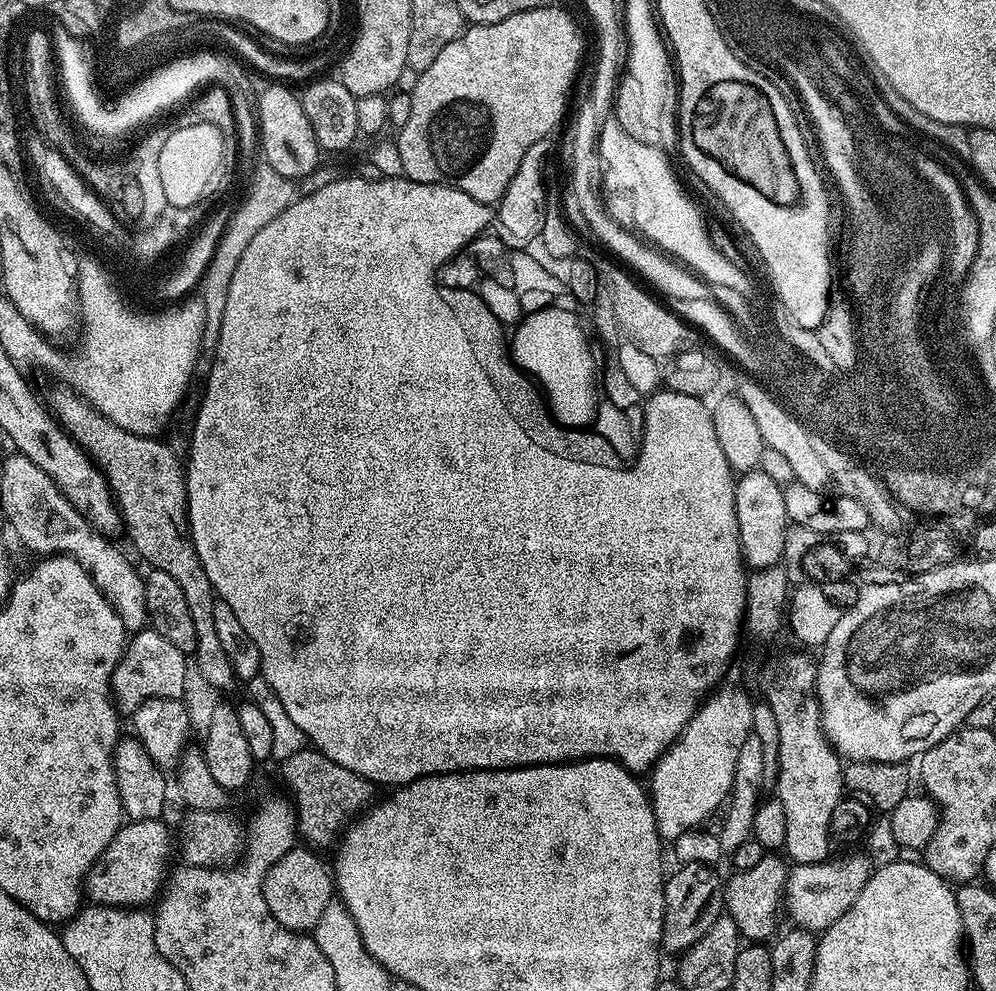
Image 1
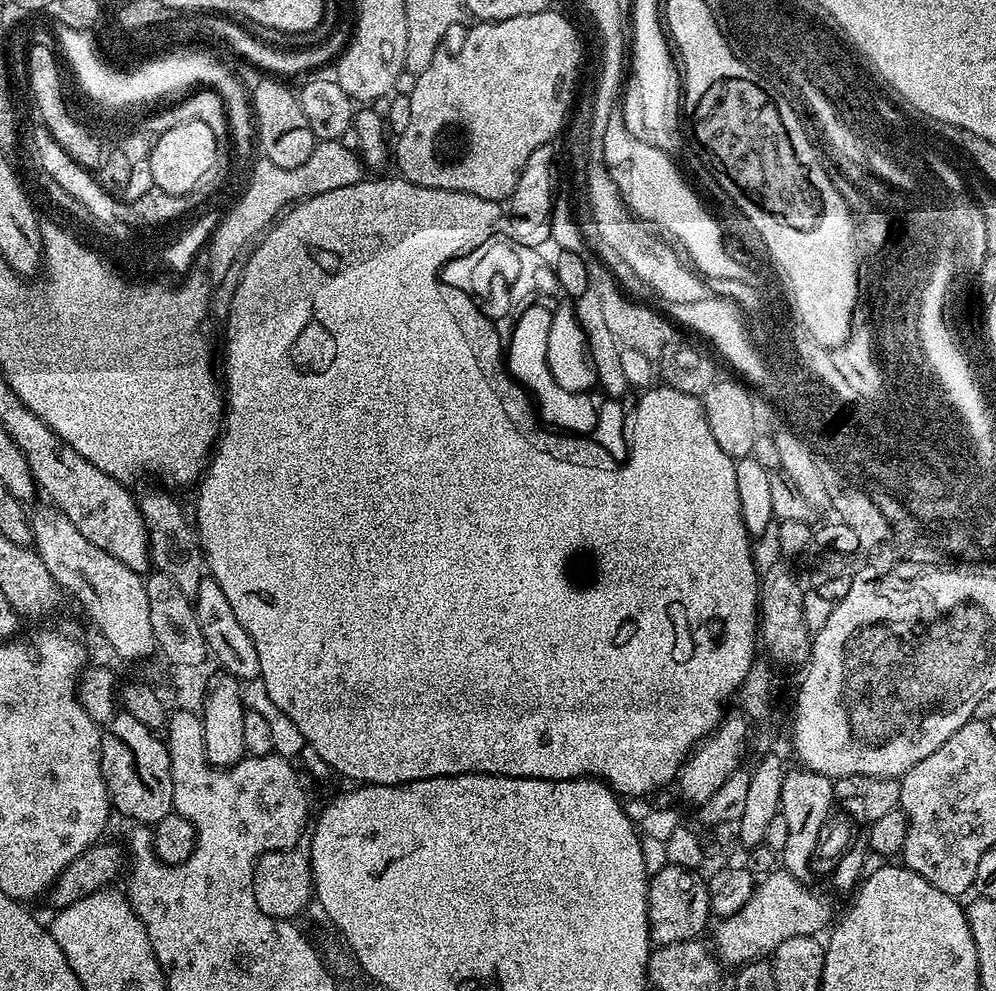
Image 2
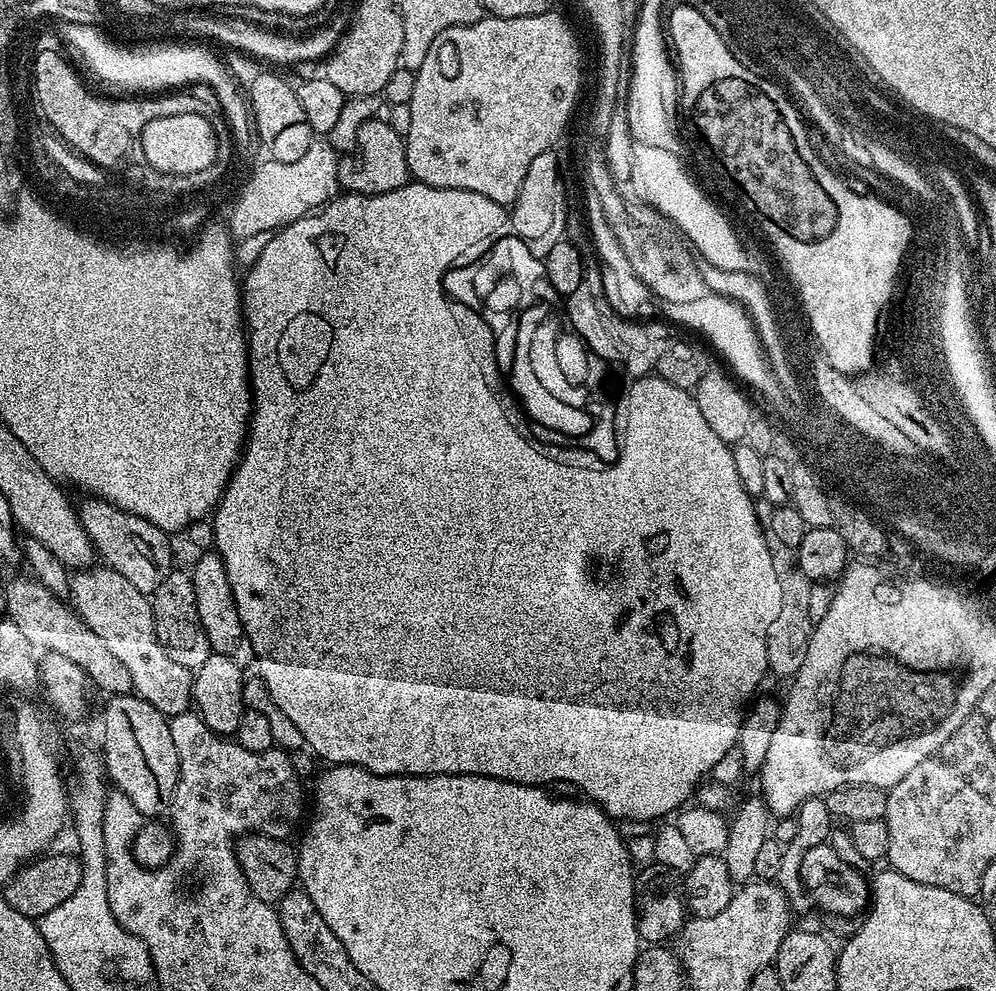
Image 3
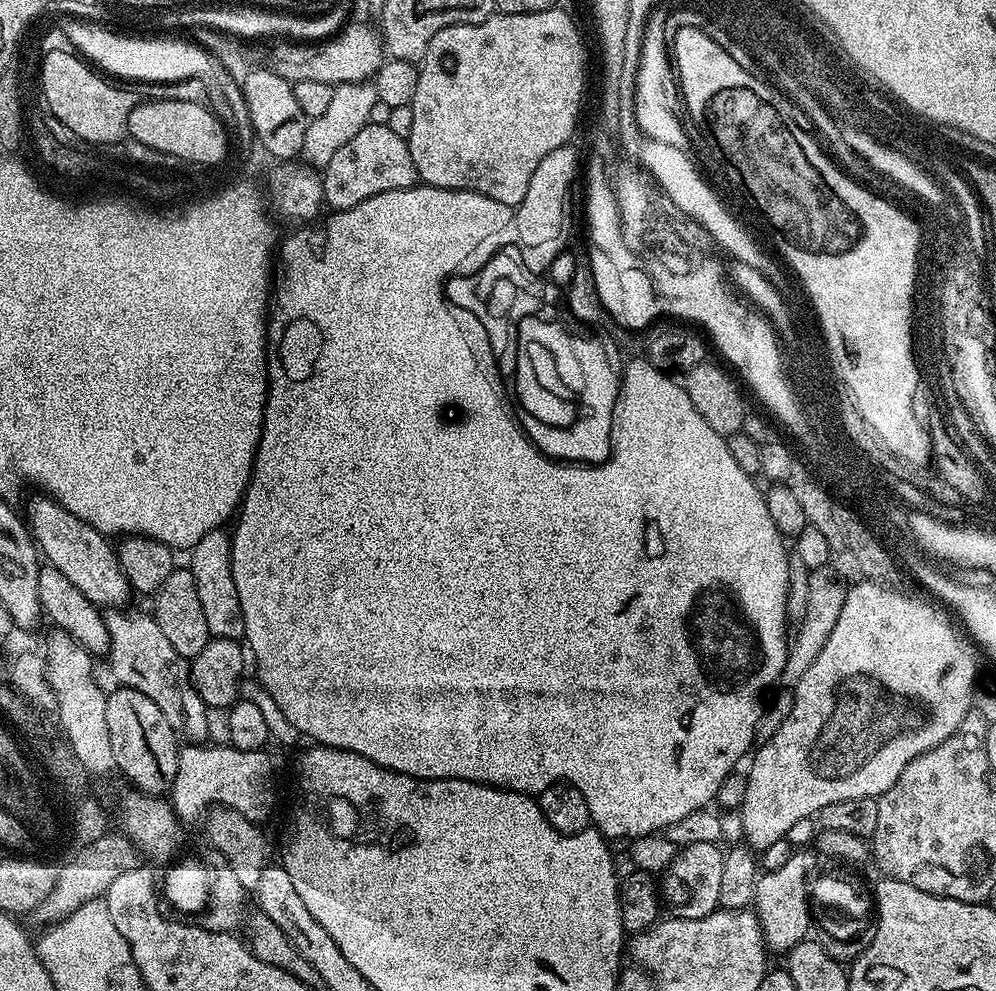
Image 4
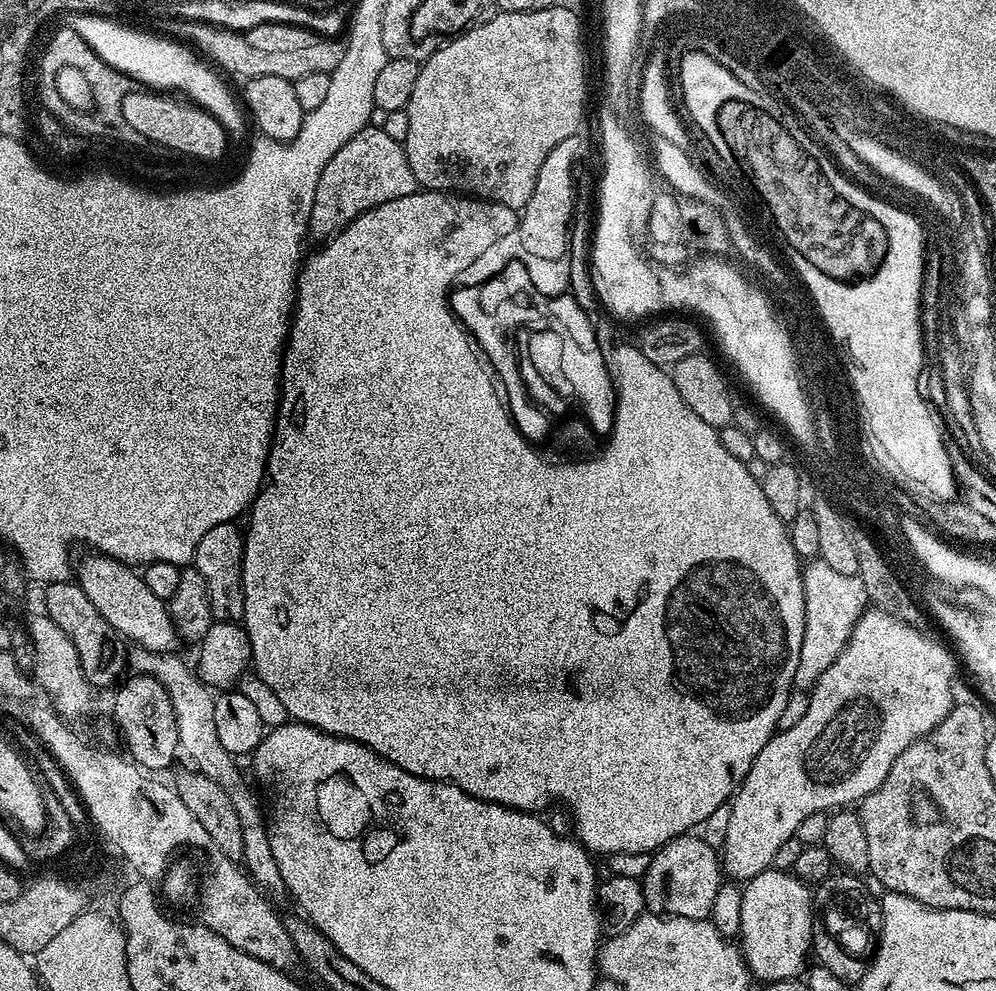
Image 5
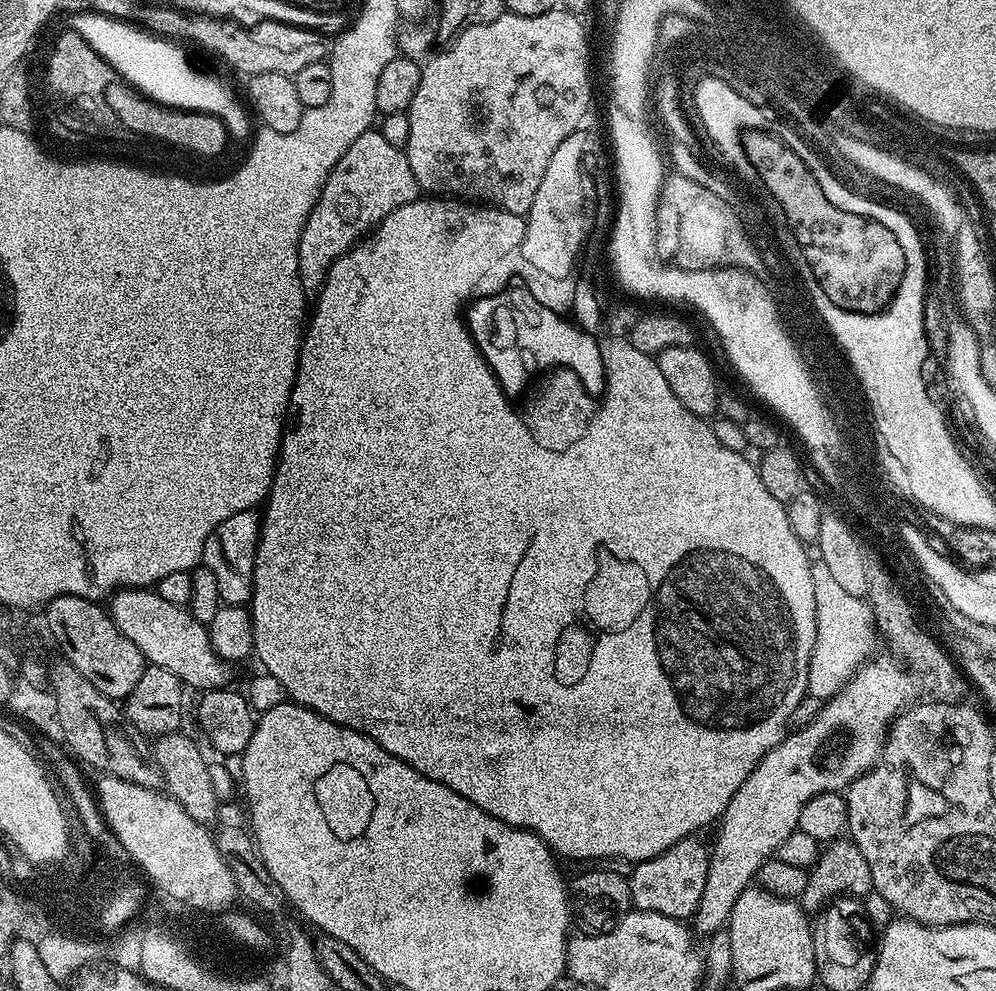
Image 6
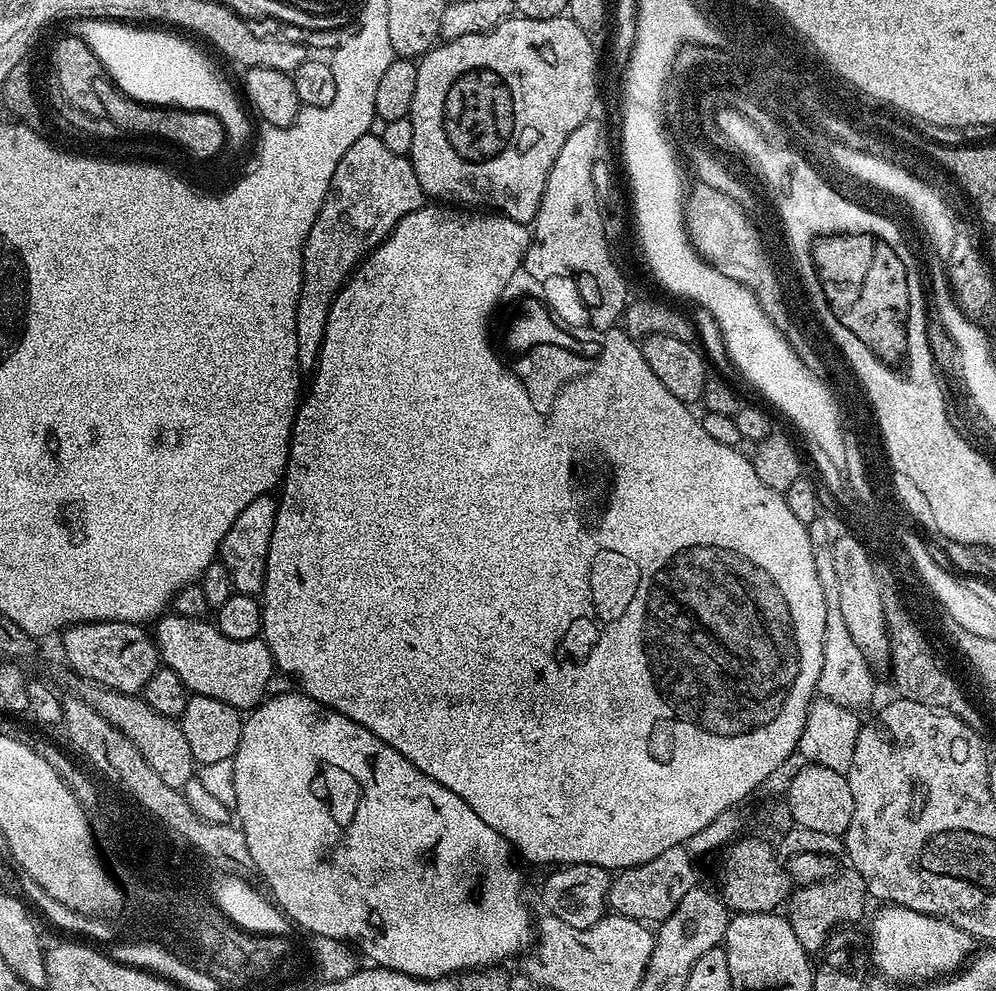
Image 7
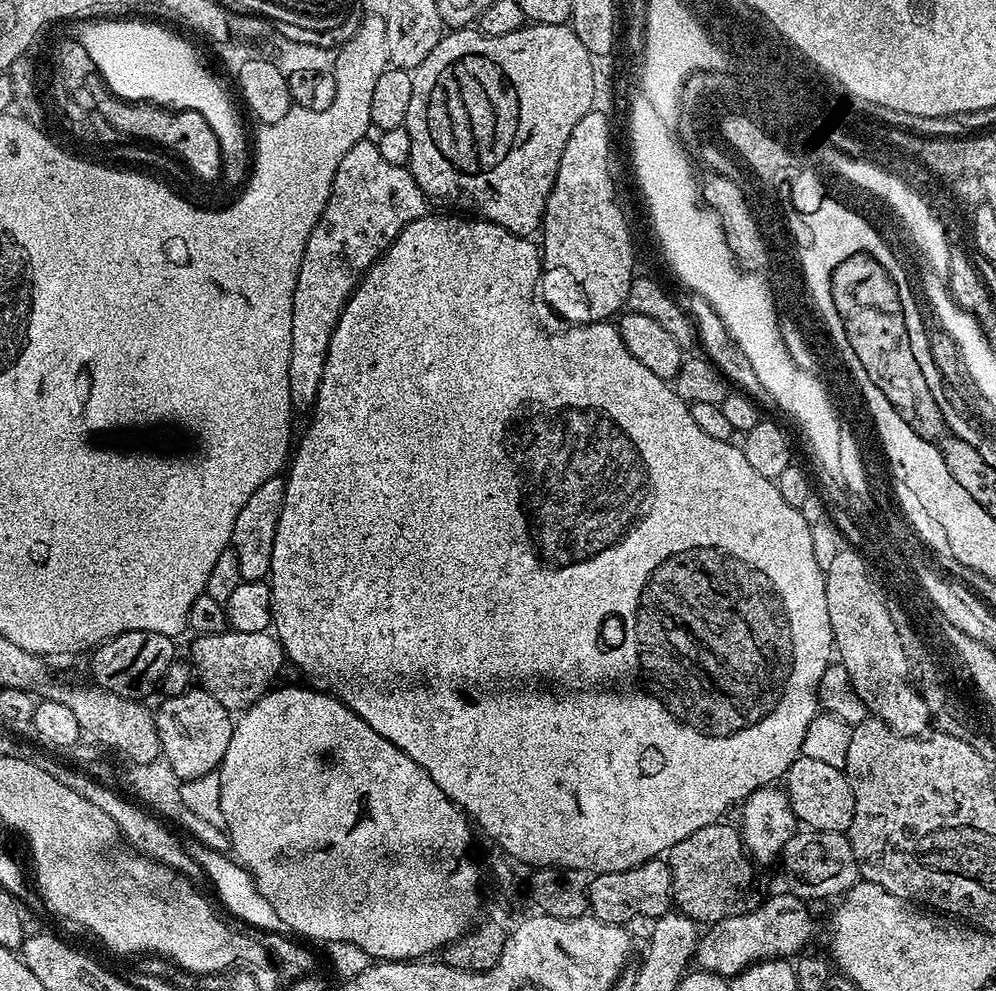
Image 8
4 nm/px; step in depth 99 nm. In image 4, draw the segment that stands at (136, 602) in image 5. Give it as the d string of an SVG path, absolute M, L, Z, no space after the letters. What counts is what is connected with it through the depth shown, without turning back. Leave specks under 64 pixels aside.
M44 494L29 502L26 523L43 559L51 567L62 570L62 574L66 574L66 578L70 578L70 582L78 586L78 590L82 590L82 594L86 594L86 598L90 598L92 604L127 605L128 596L133 595L132 585L128 583L126 574L118 562L113 541L104 533L82 522L82 518L70 514L70 510L66 510L57 500Z

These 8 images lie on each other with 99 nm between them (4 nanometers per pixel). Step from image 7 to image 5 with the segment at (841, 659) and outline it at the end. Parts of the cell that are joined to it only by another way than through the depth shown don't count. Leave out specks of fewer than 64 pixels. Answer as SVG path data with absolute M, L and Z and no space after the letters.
M812 558L803 565L802 568L802 590L804 591L804 601L806 602L806 622L804 623L804 633L802 634L802 650L798 658L798 670L794 670L793 685L797 689L810 690L822 678L822 674L832 665L834 658L842 654L842 650L848 644L848 636L852 632L855 624L857 609L864 603L864 590L860 581L856 583L846 582L837 573L832 572L832 568L825 560Z

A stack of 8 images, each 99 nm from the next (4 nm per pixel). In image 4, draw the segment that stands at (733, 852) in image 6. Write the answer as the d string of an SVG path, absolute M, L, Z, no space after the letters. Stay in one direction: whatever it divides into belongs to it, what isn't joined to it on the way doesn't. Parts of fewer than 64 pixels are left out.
M871 585L856 588L848 597L844 613L834 622L834 630L830 630L830 638L826 638L826 646L822 646L822 654L814 658L810 670L802 674L793 691L793 709L786 722L778 727L776 733L768 741L761 743L751 757L752 765L748 768L748 781L744 784L744 801L740 804L740 828L744 831L747 847L753 850L762 850L770 846L770 842L778 842L787 837L788 831L794 822L808 817L815 817L822 810L822 806L830 806L834 802L842 802L850 798L879 798L894 782L898 782L898 774L906 770L906 766L914 758L921 756L926 750L938 746L950 734L958 730L958 726L966 718L974 704L974 689L972 683L976 680L976 653L977 649L960 632L954 634L932 609L909 602L904 597L894 596L891 592L874 588Z

